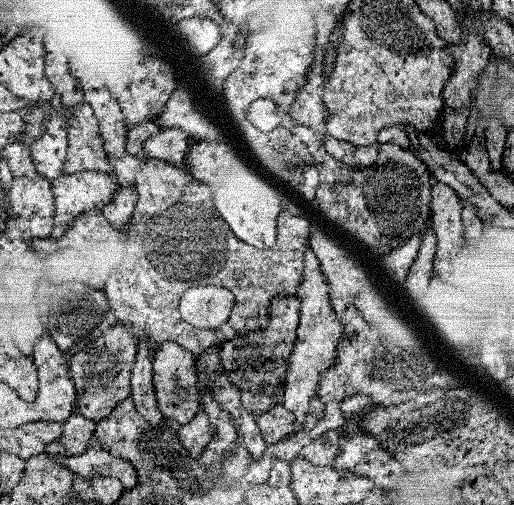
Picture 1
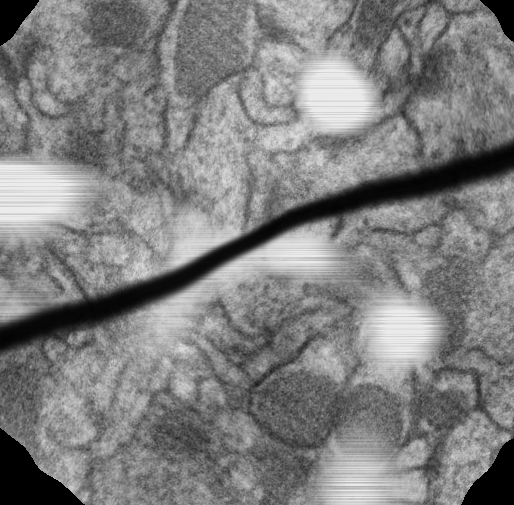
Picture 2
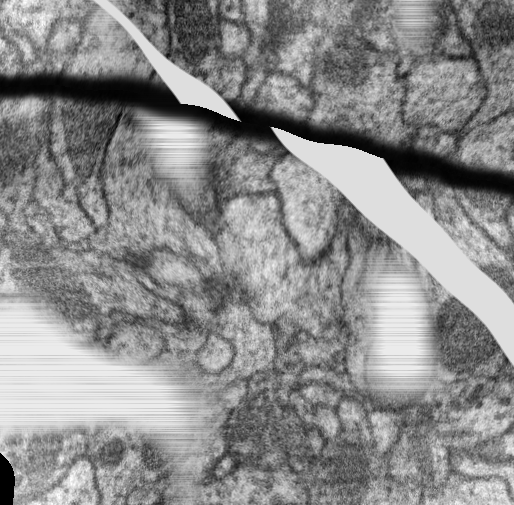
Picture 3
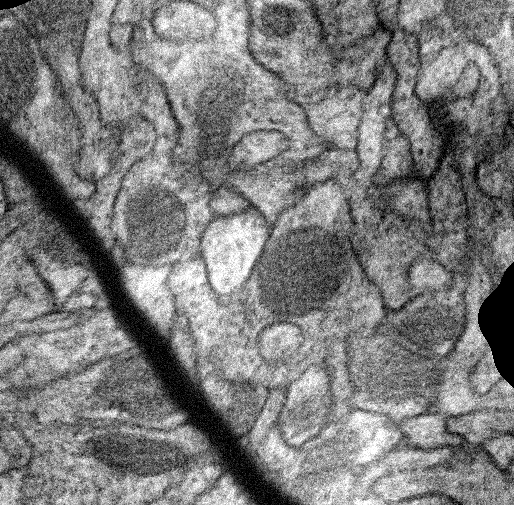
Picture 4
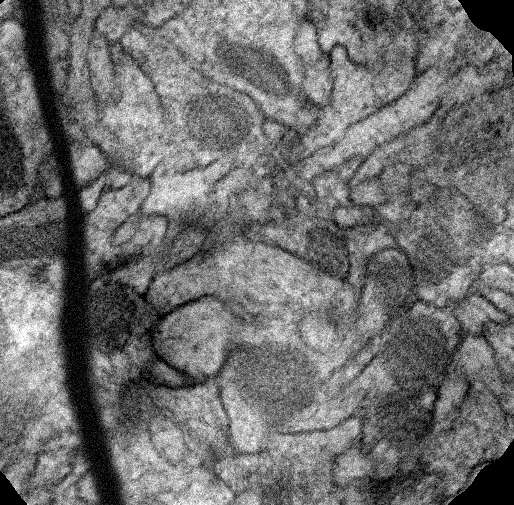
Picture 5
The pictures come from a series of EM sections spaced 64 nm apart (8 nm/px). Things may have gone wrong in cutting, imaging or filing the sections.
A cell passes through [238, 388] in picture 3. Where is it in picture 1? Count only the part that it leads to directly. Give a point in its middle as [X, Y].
[355, 403]

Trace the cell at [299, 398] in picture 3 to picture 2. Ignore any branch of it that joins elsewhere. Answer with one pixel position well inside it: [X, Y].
[166, 365]

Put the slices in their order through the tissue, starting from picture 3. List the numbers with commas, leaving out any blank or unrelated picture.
3, 2, 5, 4, 1

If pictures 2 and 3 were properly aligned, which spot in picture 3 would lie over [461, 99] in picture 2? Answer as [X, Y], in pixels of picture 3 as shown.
[314, 27]

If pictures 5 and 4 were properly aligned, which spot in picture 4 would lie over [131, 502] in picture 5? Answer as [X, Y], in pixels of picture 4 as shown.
[265, 87]

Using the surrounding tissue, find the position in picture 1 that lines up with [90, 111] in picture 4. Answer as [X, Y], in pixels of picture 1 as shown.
[311, 68]

